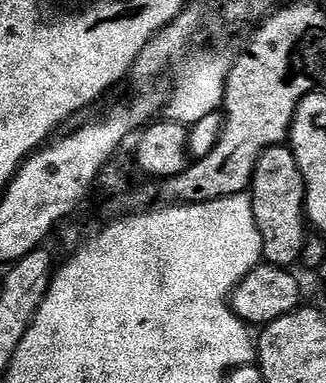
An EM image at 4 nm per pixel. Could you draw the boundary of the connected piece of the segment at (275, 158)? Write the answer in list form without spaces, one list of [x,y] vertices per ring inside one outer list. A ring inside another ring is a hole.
[[[287,144],[274,145],[262,151],[252,176],[250,196],[254,207],[254,223],[262,235],[263,260],[269,265],[292,267],[299,262],[306,236],[304,180],[298,159]]]

